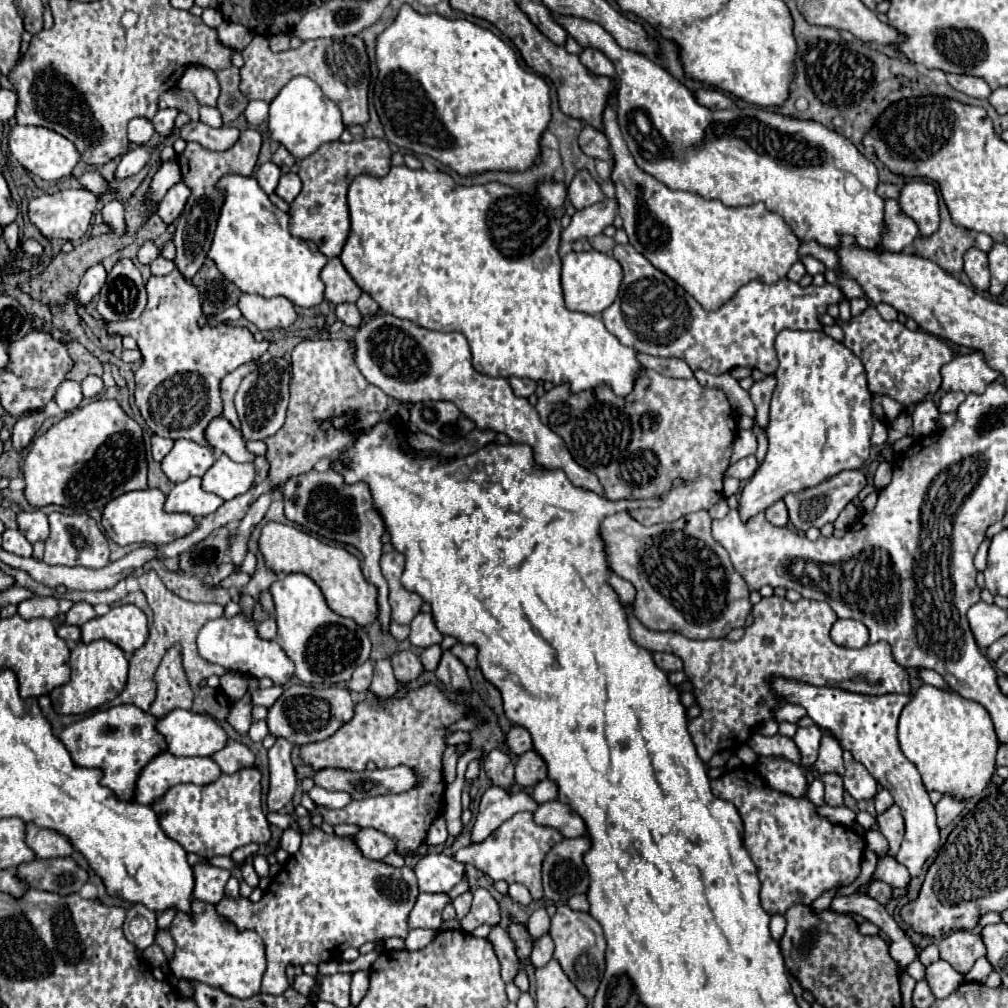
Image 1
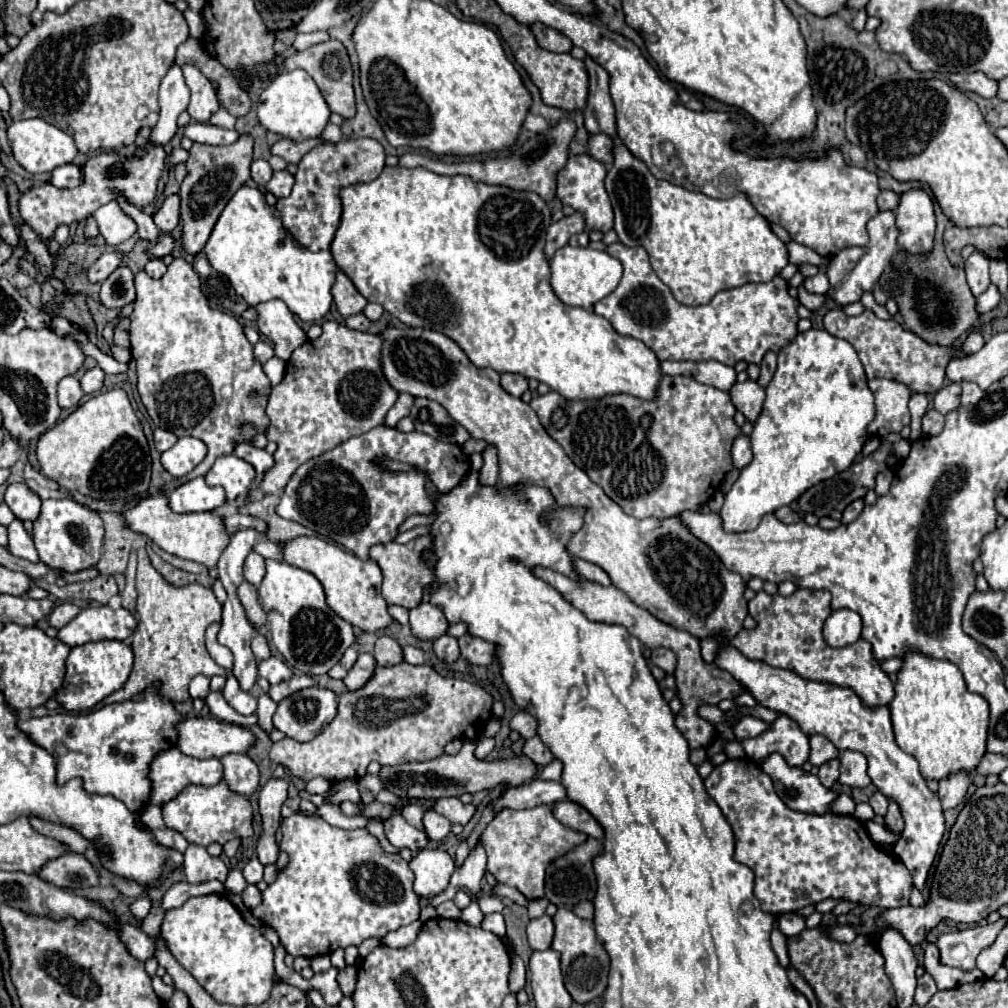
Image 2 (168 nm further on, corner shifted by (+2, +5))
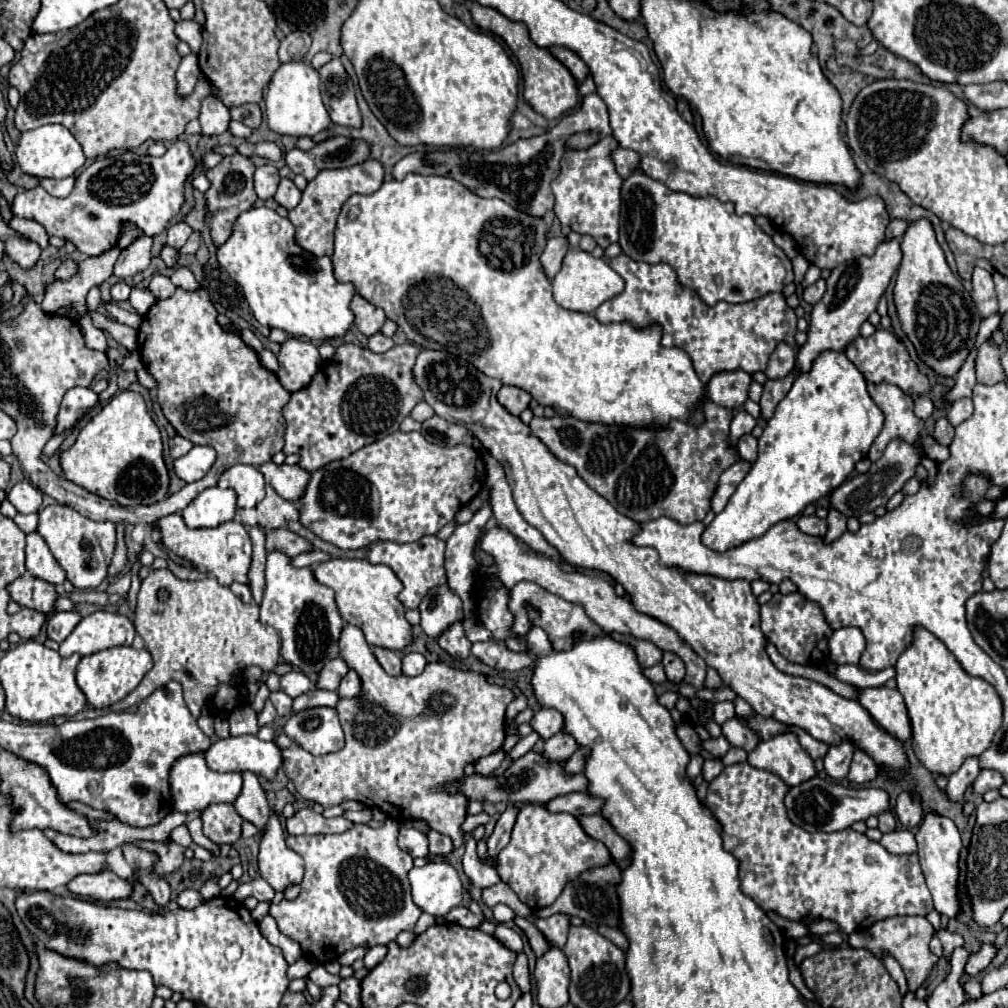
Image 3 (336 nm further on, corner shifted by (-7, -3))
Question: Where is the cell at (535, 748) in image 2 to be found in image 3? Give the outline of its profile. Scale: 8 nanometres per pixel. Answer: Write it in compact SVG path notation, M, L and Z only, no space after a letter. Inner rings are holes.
M559 732L555 736L551 736L547 742L545 742L545 748L543 748L543 754L549 758L549 760L569 760L571 754L579 748L579 744L575 742L575 738L567 732Z

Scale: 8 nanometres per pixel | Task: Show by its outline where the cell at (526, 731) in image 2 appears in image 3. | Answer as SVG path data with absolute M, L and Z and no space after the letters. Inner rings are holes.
M543 708L539 710L533 718L531 718L531 726L533 730L541 736L541 738L551 738L553 734L563 730L563 714L553 710L553 708Z

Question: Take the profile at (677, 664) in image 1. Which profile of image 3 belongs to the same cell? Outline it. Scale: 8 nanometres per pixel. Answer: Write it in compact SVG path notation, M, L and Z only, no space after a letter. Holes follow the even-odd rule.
M663 652L661 664L665 666L665 674L667 674L669 682L681 682L683 680L683 676L685 676L685 664L683 664L683 660L677 654Z

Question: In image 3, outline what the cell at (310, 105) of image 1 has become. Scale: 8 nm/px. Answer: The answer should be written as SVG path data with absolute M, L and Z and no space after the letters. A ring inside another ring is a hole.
M299 60L283 62L273 72L269 90L265 94L265 108L267 108L269 128L281 136L315 136L331 124L321 100L319 72L311 64Z

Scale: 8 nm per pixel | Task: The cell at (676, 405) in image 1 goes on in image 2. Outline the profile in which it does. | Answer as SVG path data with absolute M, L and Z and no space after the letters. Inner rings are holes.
M662 376L658 388L656 388L656 396L652 400L640 400L640 398L634 398L634 396L628 396L628 394L608 394L608 396L602 396L602 398L592 398L592 400L566 400L564 396L560 396L558 392L550 390L548 394L544 396L538 396L530 402L530 406L534 408L534 412L538 414L542 426L546 428L546 432L564 448L564 452L570 456L570 460L582 468L596 484L600 484L604 488L604 492L618 504L622 506L622 510L634 518L668 518L668 516L674 516L674 514L680 514L684 510L698 510L704 502L708 502L714 492L720 488L722 484L722 478L734 468L732 464L732 442L736 436L740 436L740 426L734 422L734 414L736 414L736 408L734 404L730 402L730 394L724 392L724 390L718 390L714 386L706 386L706 384L700 384L696 382L692 376Z

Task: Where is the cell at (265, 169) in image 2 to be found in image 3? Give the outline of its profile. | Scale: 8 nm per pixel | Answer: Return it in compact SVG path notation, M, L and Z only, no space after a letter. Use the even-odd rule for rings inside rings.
M265 164L265 166L259 166L255 170L255 192L261 200L267 200L267 198L273 198L275 192L277 192L277 186L279 186L279 170L273 166L273 164Z

